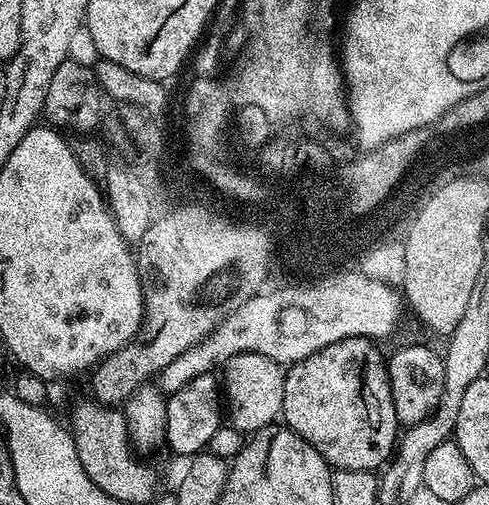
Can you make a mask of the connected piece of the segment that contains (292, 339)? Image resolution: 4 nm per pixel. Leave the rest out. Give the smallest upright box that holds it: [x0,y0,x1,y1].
[159,271,403,395]

